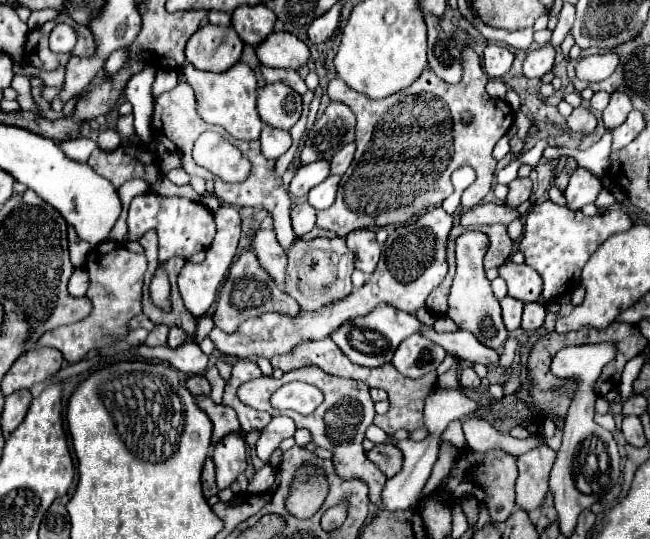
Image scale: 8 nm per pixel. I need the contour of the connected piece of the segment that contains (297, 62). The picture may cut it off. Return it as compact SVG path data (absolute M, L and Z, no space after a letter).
M288 31L270 33L264 43L256 47L256 55L264 67L284 67L284 69L300 69L306 65L310 51L306 43L302 43L296 35Z

